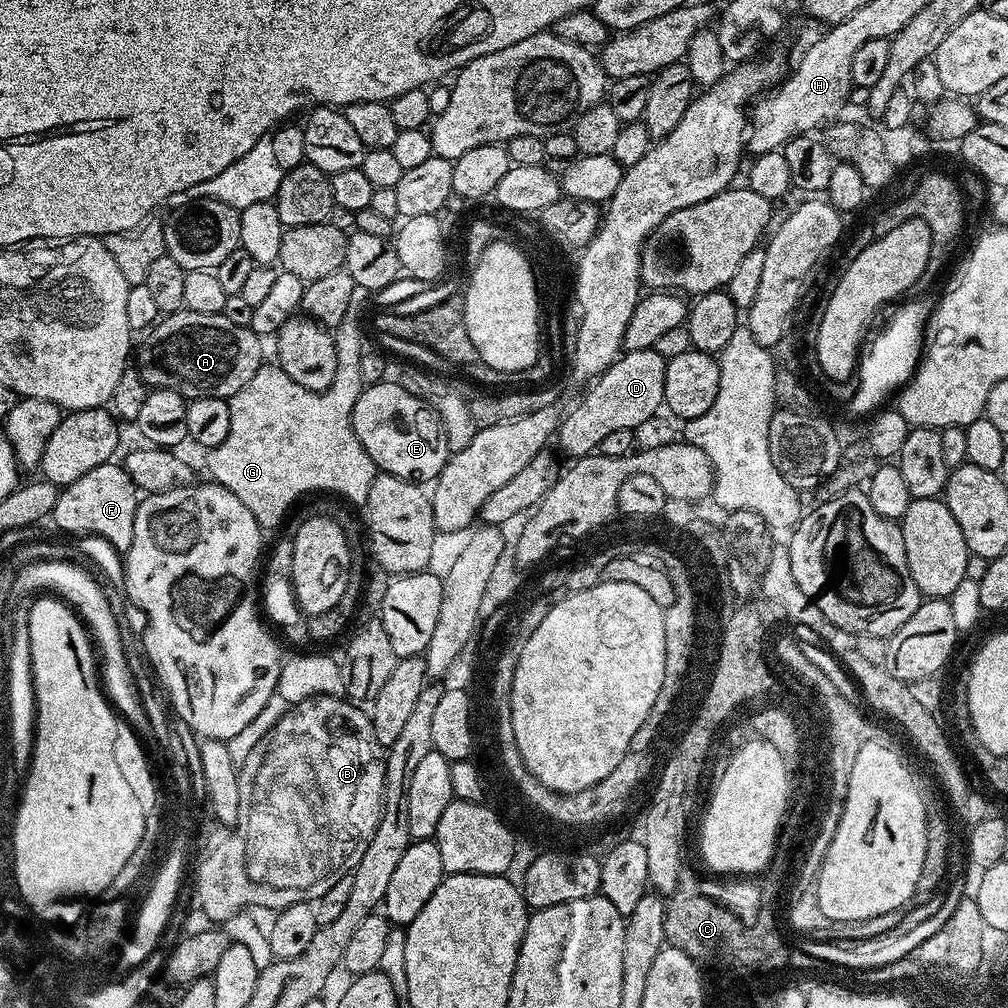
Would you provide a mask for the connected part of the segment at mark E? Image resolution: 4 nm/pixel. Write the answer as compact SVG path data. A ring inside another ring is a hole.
M399 382L388 383L369 384L364 388L352 411L353 429L381 473L401 476L404 480L413 482L435 481L450 455L444 431L440 428L440 417L432 411L427 399L421 398L415 392L409 392Z

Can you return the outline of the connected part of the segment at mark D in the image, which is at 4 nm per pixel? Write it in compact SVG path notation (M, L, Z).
M642 349L640 352L628 352L621 355L607 370L595 381L594 386L589 387L584 397L580 400L580 405L576 409L569 411L560 424L558 440L560 444L569 452L572 458L579 458L588 453L595 453L600 447L602 438L614 430L632 428L639 420L648 420L664 404L664 383L666 382L666 361L662 354L658 354L653 349Z

